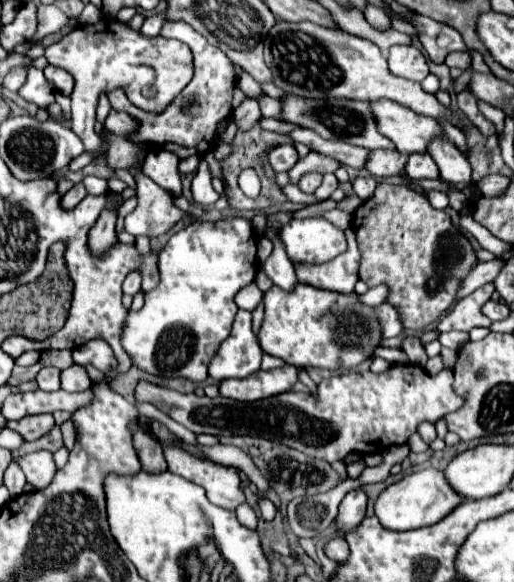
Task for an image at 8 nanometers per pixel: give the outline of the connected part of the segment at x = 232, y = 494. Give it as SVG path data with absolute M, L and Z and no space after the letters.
M173 443L163 446L163 453L169 471L199 483L215 505L221 505L225 509L235 509L241 503L245 503L245 495L239 489L241 479L237 467L227 467L211 459L197 457Z

